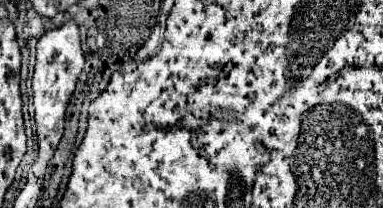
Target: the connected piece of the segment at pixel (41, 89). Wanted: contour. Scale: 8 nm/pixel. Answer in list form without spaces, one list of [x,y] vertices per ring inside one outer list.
[[[73,20],[63,24],[61,28],[49,30],[43,34],[43,38],[37,44],[37,62],[35,62],[35,72],[33,72],[33,104],[35,104],[35,124],[37,124],[37,140],[39,140],[39,154],[35,164],[29,170],[27,184],[23,186],[21,192],[31,192],[31,188],[41,188],[43,186],[43,176],[49,160],[55,154],[55,148],[63,136],[65,128],[65,110],[67,104],[73,96],[73,90],[77,86],[79,74],[85,66],[85,52],[81,48],[81,38],[79,38],[79,28]]]

